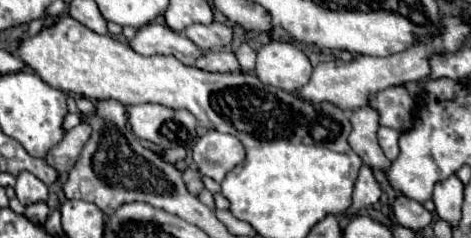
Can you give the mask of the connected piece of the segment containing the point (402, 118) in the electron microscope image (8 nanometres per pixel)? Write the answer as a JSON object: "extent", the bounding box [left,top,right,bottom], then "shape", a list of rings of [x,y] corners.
{"extent":[369,86,415,130],"shape":[[[393,86],[393,88],[373,94],[369,106],[379,110],[381,126],[399,128],[399,130],[407,130],[413,126],[415,100],[403,86]]]}

